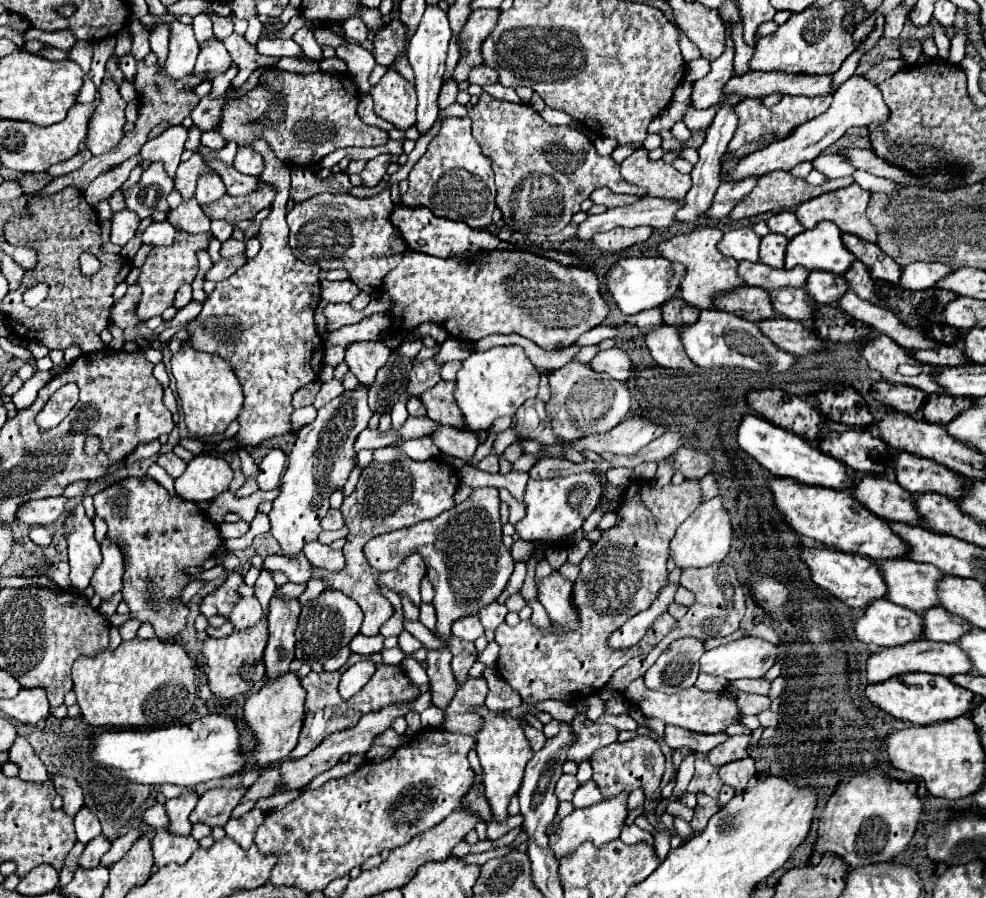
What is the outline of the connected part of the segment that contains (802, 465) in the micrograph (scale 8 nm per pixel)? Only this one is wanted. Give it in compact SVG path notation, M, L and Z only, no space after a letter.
M745 414L739 422L737 430L737 444L743 452L753 456L763 468L767 468L773 476L783 476L783 478L793 478L803 484L811 486L827 486L827 488L849 488L849 474L843 462L831 458L829 454L817 450L815 444L805 442L805 438L791 434L789 430L781 430L779 426L773 426L769 420L759 418L755 414Z

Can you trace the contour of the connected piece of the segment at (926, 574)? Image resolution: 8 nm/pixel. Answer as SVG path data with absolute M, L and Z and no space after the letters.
M891 558L875 562L885 578L887 594L885 598L893 604L915 610L917 614L939 606L935 594L937 582L943 578L943 572L929 564L919 564L909 558Z

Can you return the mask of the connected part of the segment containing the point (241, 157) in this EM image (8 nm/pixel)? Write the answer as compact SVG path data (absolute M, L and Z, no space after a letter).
M239 148L233 166L241 172L241 174L251 174L251 176L261 176L261 170L265 170L263 166L263 158L261 154L257 154L251 148Z

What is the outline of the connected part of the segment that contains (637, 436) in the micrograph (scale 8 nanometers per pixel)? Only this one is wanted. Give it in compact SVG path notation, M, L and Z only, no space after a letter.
M627 418L605 434L593 434L575 440L573 448L577 452L597 452L597 454L605 452L635 454L663 432L665 432L663 426L653 424L645 418Z

